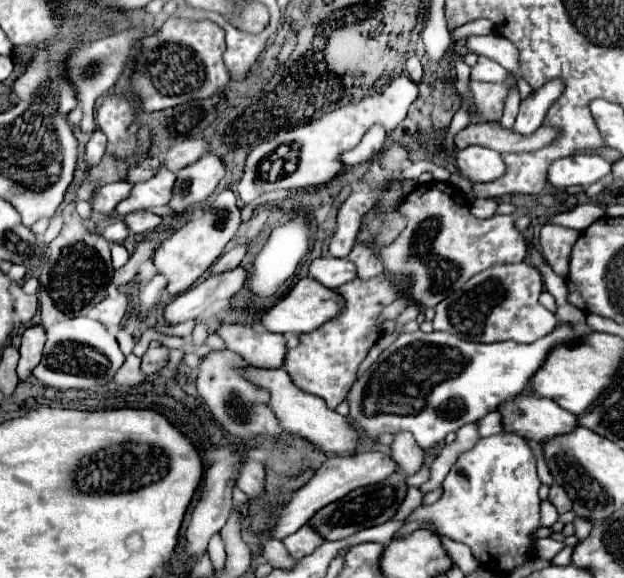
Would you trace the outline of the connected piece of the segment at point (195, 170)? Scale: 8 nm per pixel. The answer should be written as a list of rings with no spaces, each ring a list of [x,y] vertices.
[[[212,152],[182,168],[174,184],[172,202],[168,206],[176,212],[186,212],[190,204],[208,200],[216,190],[218,182],[224,178],[224,172],[224,162]]]

